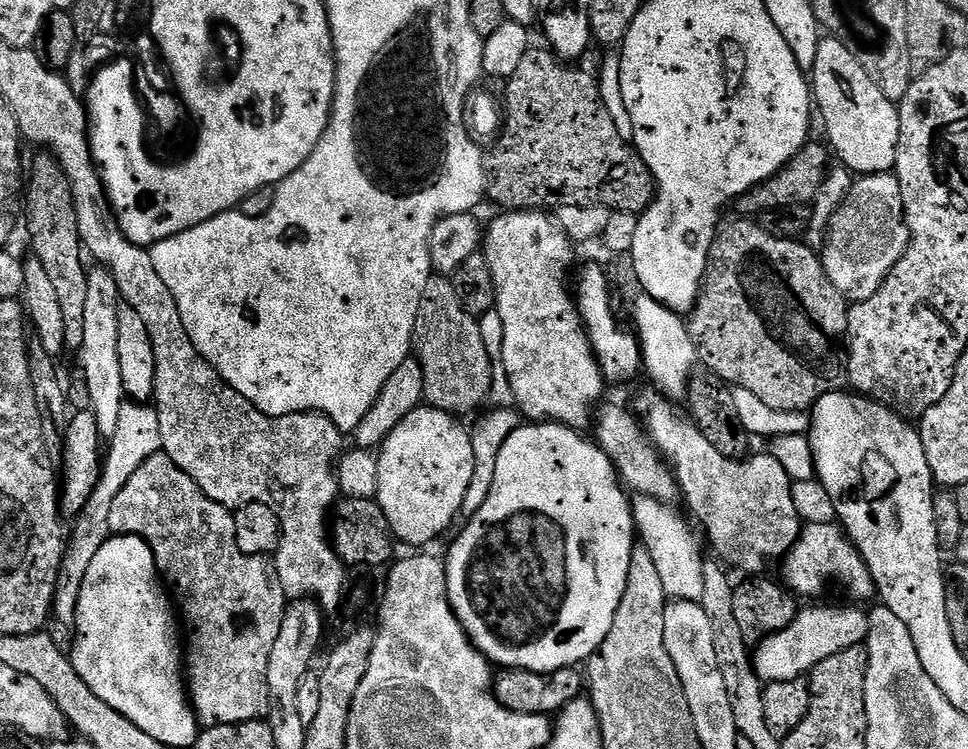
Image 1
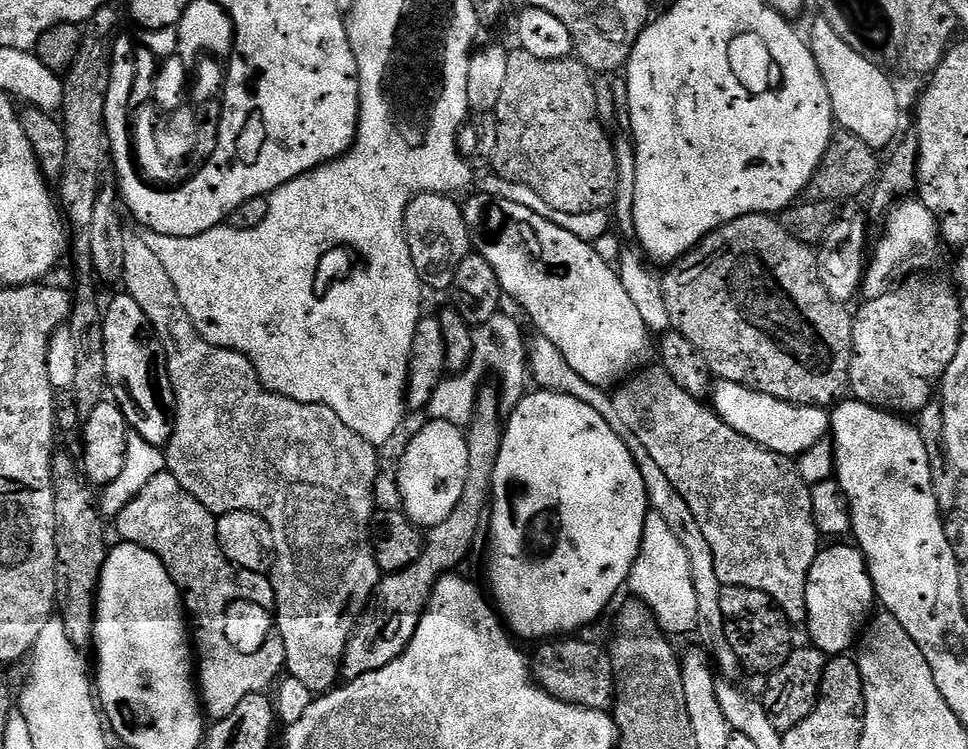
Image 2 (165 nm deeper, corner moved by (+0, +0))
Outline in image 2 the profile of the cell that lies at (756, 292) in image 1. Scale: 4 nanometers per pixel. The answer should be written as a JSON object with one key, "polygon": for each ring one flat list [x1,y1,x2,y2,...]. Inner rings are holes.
{"polygon":[[755,212,724,224,663,274,671,327,702,350,717,381,744,384,782,402,827,409,849,391,854,316,826,292,816,258,809,245,798,242,771,215]]}

